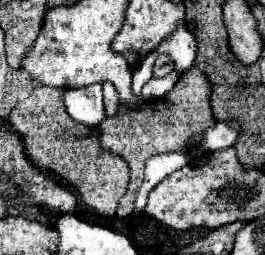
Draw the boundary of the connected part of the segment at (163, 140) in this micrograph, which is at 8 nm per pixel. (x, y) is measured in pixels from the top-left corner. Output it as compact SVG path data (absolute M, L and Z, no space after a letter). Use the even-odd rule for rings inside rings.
M190 67L178 79L176 87L158 101L144 103L140 111L122 111L114 117L106 117L100 129L100 145L102 149L122 157L130 167L130 183L126 195L120 199L120 207L116 211L118 217L128 217L134 211L134 197L138 187L142 185L144 161L152 155L168 153L168 151L192 151L202 143L204 129L214 125L214 115L210 109L210 81L198 67ZM120 117L124 117L120 121Z

